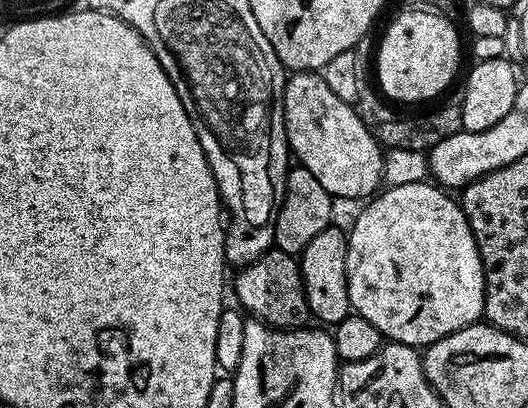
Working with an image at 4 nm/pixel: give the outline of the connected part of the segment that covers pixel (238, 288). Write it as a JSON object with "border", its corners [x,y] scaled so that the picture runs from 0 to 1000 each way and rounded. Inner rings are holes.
{"border":[[[515,608],[447,672],[453,674],[445,681],[445,730],[477,782],[523,804],[566,804],[580,792],[574,787],[583,787],[581,728],[561,625]]]}

